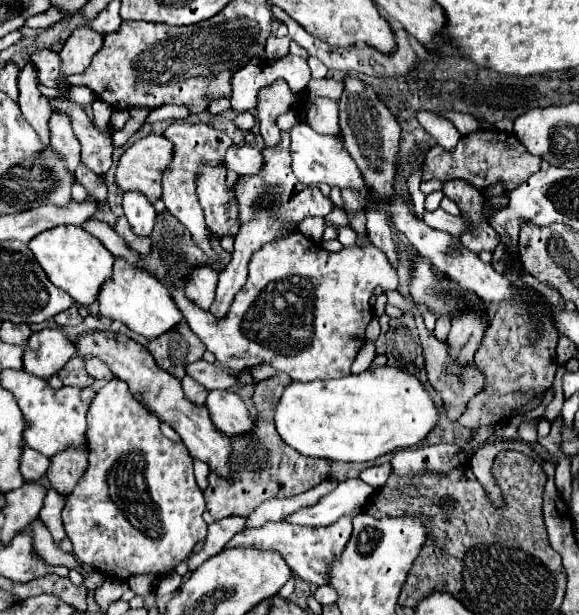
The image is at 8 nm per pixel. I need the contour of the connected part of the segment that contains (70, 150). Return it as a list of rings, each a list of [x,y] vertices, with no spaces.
[[[53,112],[49,128],[51,128],[51,148],[59,152],[59,156],[63,156],[67,170],[75,174],[75,168],[79,166],[79,140],[73,134],[69,118]]]

